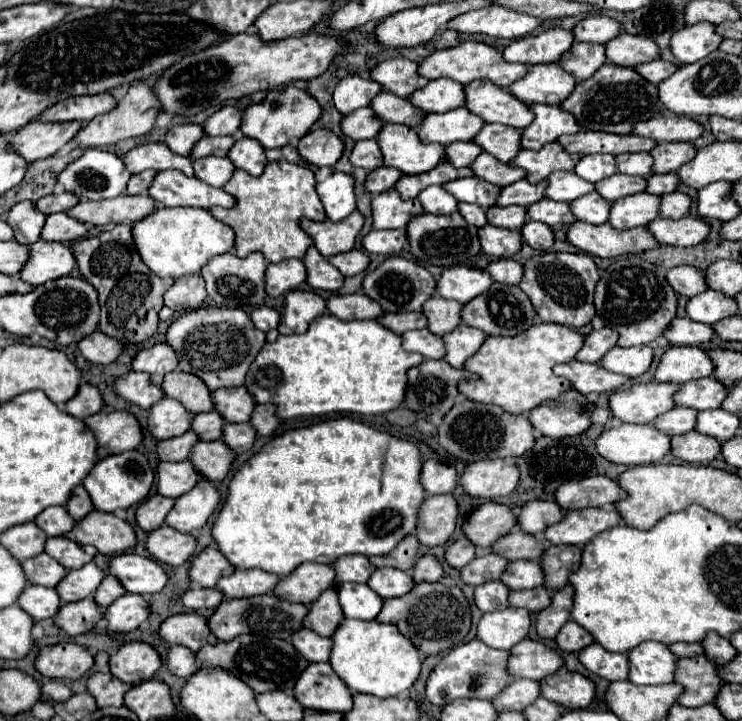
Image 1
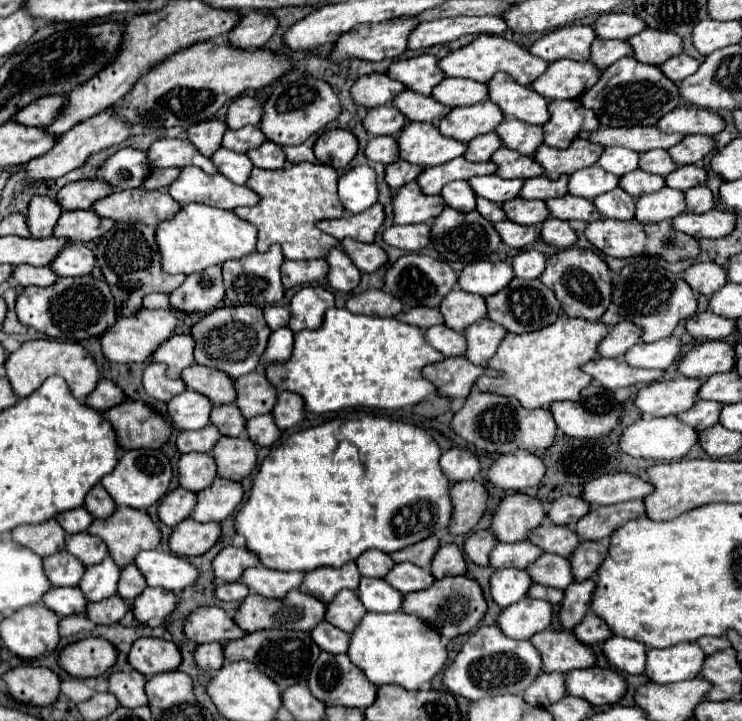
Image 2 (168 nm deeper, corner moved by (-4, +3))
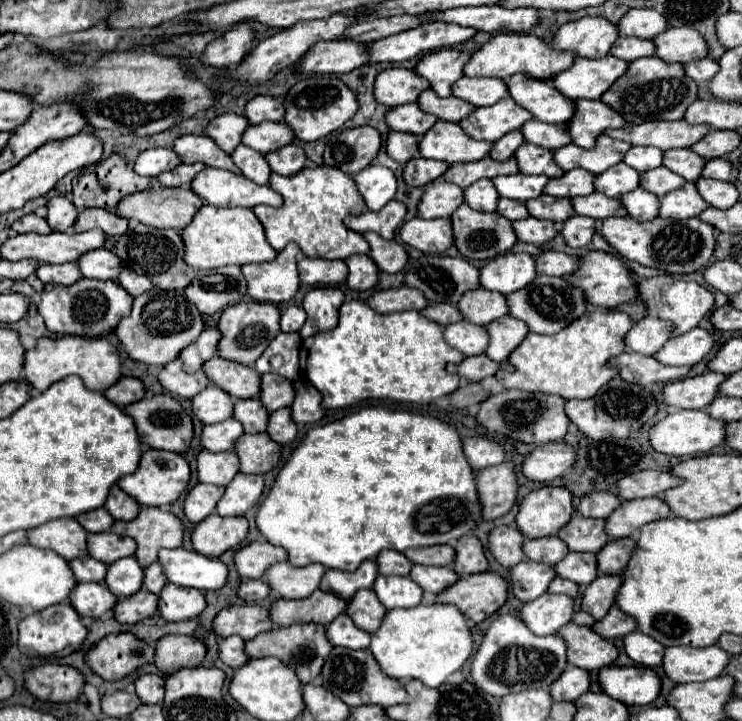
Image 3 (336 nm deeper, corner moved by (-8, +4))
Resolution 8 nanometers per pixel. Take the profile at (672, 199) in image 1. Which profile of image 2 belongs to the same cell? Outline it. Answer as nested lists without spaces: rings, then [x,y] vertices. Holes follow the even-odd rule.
[[[695,186],[693,190],[687,190],[685,196],[687,196],[687,212],[703,214],[715,208],[715,196],[707,186]]]

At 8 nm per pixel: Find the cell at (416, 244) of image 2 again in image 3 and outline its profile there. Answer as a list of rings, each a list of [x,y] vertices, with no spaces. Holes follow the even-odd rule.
[[[411,219],[399,229],[401,241],[419,249],[421,253],[445,253],[453,245],[449,219]]]

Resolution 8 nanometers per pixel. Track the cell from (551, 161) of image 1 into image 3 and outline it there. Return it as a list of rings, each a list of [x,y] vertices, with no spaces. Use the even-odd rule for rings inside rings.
[[[607,135],[599,137],[595,143],[595,149],[579,149],[577,145],[565,145],[563,149],[557,149],[553,155],[553,161],[559,165],[563,171],[571,171],[575,167],[583,167],[589,173],[597,175],[609,169],[611,165],[617,165],[623,159],[623,153],[629,149],[625,141],[615,141]]]

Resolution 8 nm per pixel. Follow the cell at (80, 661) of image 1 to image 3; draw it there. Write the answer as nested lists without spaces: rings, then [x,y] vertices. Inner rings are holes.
[[[133,633],[107,635],[85,653],[85,665],[105,681],[121,679],[151,661],[153,647],[143,645]]]

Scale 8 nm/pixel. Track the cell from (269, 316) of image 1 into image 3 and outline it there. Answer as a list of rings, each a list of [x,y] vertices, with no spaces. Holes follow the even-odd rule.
[[[289,305],[287,309],[283,309],[283,313],[281,313],[281,331],[299,331],[301,327],[303,327],[303,321],[305,321],[305,313],[303,313],[303,309],[301,307],[297,307],[297,305]]]

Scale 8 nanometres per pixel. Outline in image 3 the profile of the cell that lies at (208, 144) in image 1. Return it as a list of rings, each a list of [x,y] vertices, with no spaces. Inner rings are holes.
[[[259,123],[259,125],[249,125],[241,137],[241,143],[257,149],[259,153],[269,153],[271,149],[279,149],[283,145],[293,143],[295,137],[291,137],[291,129],[287,125],[279,123]]]

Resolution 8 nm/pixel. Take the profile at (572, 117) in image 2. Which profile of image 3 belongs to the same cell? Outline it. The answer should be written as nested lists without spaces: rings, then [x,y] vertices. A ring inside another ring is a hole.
[[[577,99],[573,101],[575,113],[567,123],[567,131],[571,135],[571,141],[577,147],[591,149],[595,145],[595,139],[609,127],[623,127],[625,121],[615,113],[609,105],[603,101],[589,101],[589,99]]]

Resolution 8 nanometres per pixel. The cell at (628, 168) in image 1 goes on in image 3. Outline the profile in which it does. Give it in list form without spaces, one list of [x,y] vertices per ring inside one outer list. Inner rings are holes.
[[[669,149],[663,153],[663,165],[681,175],[685,181],[695,181],[705,165],[705,159],[689,149]]]

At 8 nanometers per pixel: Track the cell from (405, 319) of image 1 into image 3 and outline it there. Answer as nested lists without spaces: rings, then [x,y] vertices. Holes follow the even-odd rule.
[[[431,303],[421,311],[421,315],[427,317],[429,321],[443,325],[443,327],[449,325],[449,323],[457,323],[461,319],[459,311],[453,305],[447,305],[447,303]]]

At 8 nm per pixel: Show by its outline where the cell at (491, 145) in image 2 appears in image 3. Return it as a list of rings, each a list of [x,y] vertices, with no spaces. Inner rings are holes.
[[[509,131],[505,137],[493,141],[491,145],[491,151],[489,151],[489,157],[495,159],[495,161],[505,161],[513,155],[513,151],[523,143],[523,135],[521,131]]]

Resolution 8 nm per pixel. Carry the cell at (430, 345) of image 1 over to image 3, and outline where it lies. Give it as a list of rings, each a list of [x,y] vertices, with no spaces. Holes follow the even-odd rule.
[[[459,321],[453,325],[447,325],[445,331],[445,341],[461,351],[465,357],[469,355],[479,355],[487,347],[487,331],[479,325],[471,325],[469,321]]]

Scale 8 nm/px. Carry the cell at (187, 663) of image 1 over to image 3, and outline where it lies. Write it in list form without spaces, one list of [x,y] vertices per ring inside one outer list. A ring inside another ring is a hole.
[[[235,635],[221,639],[221,641],[219,641],[219,647],[217,647],[219,659],[221,659],[225,665],[233,667],[233,669],[241,667],[243,663],[247,663],[247,657],[245,657],[245,653],[243,653],[243,645],[245,645],[245,641],[243,641],[241,637],[235,637]]]

